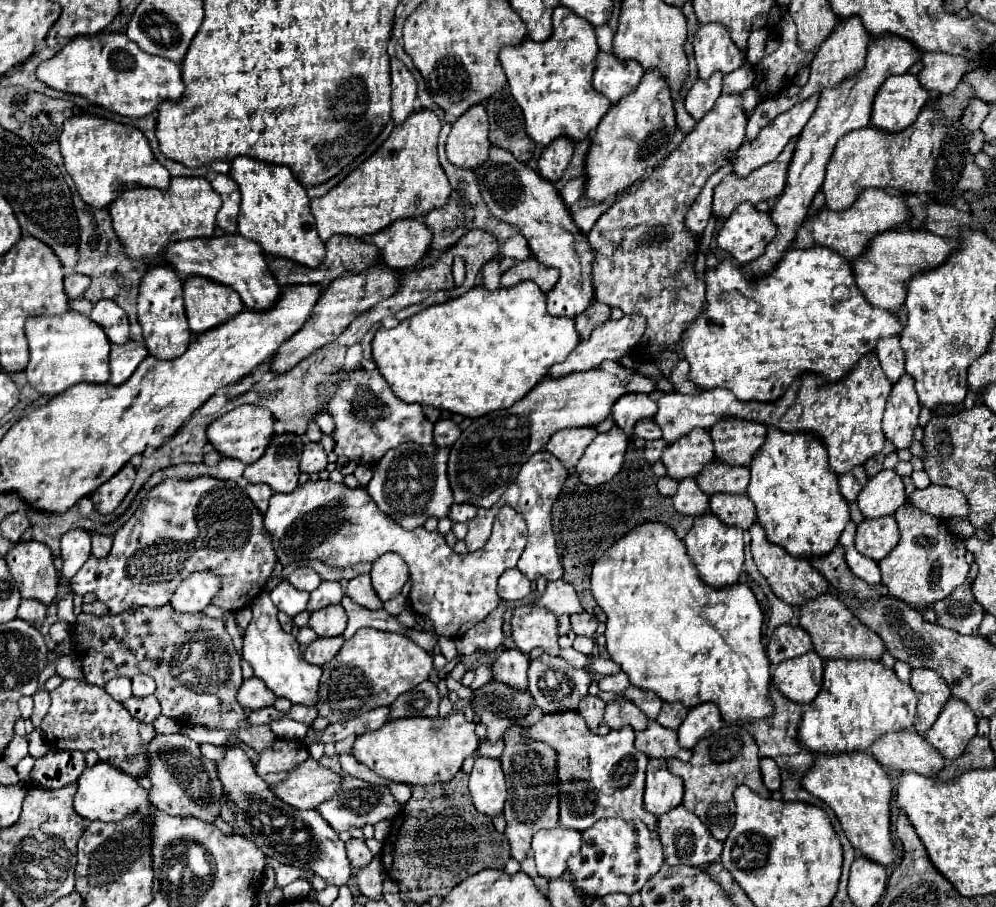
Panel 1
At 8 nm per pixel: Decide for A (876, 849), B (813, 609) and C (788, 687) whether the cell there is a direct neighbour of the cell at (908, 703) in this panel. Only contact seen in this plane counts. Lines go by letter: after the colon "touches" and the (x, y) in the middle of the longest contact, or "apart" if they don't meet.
A: touches (842, 752)
B: touches (852, 659)
C: touches (820, 686)

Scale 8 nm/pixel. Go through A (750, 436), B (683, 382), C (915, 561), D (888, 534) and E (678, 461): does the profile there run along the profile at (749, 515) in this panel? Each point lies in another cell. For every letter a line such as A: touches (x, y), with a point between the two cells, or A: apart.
A: apart
B: apart
C: apart
D: apart
E: apart

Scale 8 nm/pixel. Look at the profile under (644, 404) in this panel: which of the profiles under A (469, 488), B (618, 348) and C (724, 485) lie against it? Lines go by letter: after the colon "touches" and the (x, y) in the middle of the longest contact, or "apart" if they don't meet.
A: touches (623, 395)
B: apart
C: apart

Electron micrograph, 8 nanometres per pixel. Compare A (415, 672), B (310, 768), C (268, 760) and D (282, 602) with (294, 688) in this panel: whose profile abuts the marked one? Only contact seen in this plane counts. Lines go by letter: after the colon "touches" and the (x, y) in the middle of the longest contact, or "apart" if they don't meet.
A: touches (319, 685)
B: apart
C: apart
D: touches (272, 602)

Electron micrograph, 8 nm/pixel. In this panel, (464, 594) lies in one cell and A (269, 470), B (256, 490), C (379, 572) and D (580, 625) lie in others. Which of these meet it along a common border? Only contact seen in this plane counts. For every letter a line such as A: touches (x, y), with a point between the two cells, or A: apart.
A: touches (286, 492)
B: touches (268, 503)
C: touches (399, 556)
D: apart

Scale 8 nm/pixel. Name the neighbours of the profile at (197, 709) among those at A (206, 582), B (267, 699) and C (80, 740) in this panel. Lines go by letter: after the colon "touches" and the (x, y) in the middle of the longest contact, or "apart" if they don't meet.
A: touches (183, 612)
B: touches (236, 696)
C: touches (94, 684)

